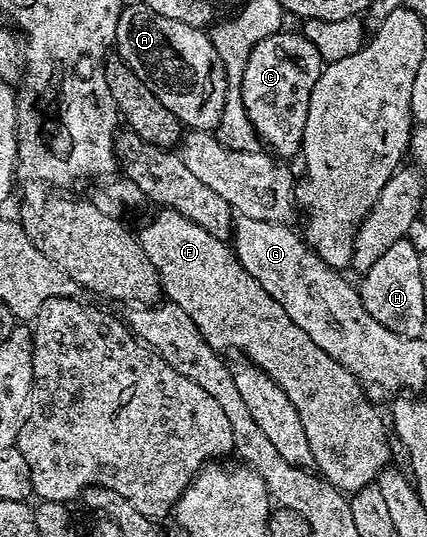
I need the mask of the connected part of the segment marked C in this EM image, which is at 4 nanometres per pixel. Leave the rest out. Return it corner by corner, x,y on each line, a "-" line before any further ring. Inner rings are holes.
282,29
253,46
241,78
241,96
247,117
262,140
265,139
281,155
297,155
301,149
303,129
307,125
307,109
311,89
323,70
320,49
302,33

